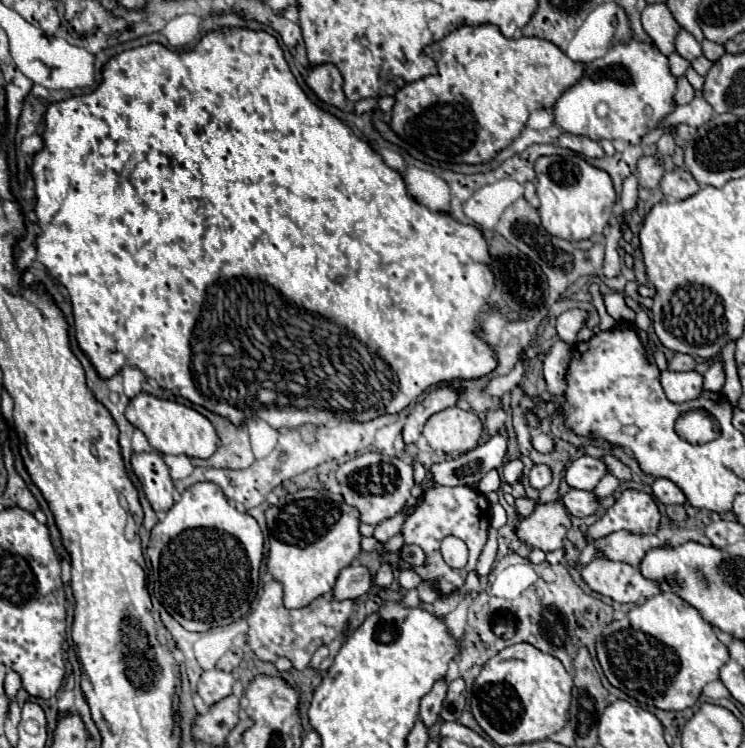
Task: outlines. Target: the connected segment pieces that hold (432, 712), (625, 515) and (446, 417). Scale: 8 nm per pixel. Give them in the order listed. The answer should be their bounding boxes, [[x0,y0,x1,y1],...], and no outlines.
[[419,680,447,728],[589,490,659,540],[423,406,483,454]]

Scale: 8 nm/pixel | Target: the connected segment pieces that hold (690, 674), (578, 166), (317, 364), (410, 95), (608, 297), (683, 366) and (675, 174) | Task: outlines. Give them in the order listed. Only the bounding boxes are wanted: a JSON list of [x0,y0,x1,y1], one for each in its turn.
[[597,592,729,710],[535,156,615,242],[33,28,497,430],[391,26,583,164],[603,292,636,321],[669,354,695,372],[659,168,699,200]]

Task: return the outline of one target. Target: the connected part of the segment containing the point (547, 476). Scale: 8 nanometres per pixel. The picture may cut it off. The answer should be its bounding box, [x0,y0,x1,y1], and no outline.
[529,464,551,490]

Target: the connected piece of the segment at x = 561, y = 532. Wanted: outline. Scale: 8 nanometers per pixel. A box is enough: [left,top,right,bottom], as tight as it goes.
[515,500,569,552]

